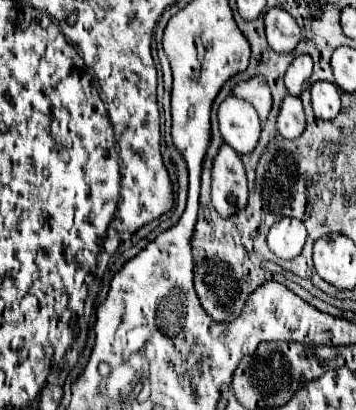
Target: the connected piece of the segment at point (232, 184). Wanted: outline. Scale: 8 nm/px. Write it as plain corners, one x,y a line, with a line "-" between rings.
223,144
211,168
211,202
221,216
233,216
247,204
247,178
239,154

